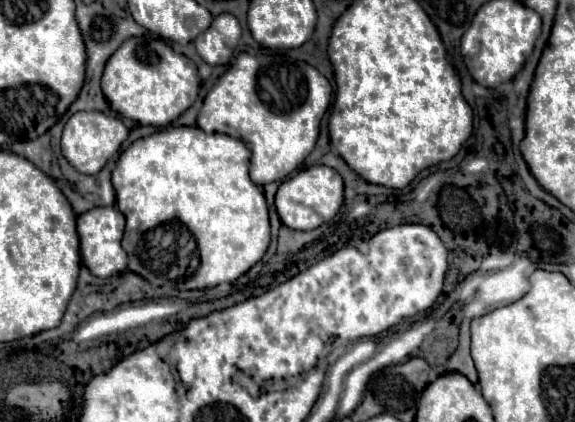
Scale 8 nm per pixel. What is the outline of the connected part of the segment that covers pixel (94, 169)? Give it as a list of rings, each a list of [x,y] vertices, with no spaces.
[[[76,112],[64,126],[62,132],[62,154],[82,174],[98,174],[108,158],[112,158],[122,142],[128,138],[128,128],[122,120],[106,116],[102,112]]]

